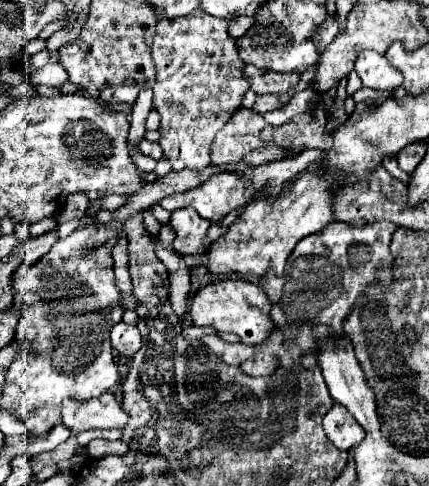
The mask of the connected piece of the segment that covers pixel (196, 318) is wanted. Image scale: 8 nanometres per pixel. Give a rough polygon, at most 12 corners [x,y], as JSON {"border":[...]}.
{"border":[[242,279],[214,281],[192,297],[194,325],[270,337],[270,301]]}

